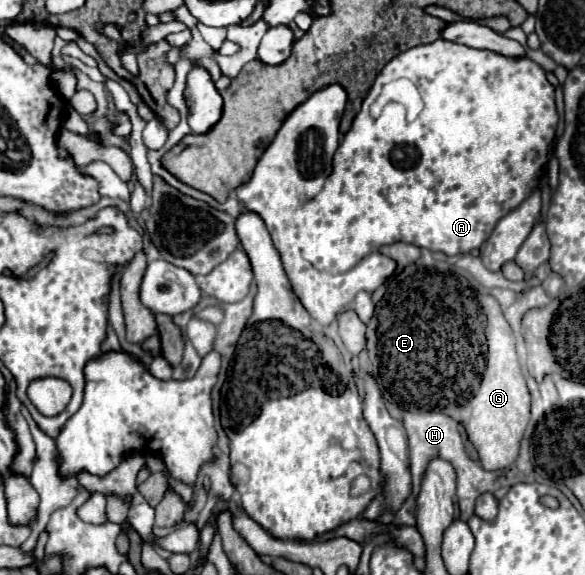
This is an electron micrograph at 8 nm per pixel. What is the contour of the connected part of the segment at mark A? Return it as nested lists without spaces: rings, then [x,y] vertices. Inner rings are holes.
[[[437,39],[433,43],[417,45],[413,49],[399,53],[377,75],[367,99],[363,101],[361,111],[353,119],[349,133],[343,137],[339,149],[335,151],[333,173],[323,183],[323,191],[317,193],[315,199],[309,201],[303,209],[305,211],[305,225],[303,225],[303,235],[301,235],[303,257],[315,269],[345,273],[347,269],[355,267],[367,253],[379,249],[381,245],[389,245],[389,243],[397,243],[397,241],[413,243],[417,247],[425,247],[431,251],[441,251],[445,255],[463,255],[463,253],[469,253],[471,249],[479,249],[485,243],[485,239],[491,235],[493,227],[497,225],[497,221],[501,217],[505,217],[509,211],[518,207],[537,187],[542,188],[547,183],[547,172],[543,172],[541,167],[547,161],[547,147],[549,147],[547,137],[555,135],[557,123],[559,123],[559,113],[555,107],[555,89],[547,81],[545,71],[531,59],[509,59],[509,57],[497,55],[493,51],[473,49],[473,47],[459,45],[459,43],[453,43],[447,39]],[[383,111],[393,111],[393,115],[405,113],[407,121],[385,119],[381,115]]]

